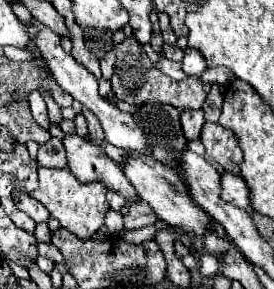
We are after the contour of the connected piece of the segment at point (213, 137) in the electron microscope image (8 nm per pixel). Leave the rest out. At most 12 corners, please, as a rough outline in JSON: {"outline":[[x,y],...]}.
{"outline":[[204,123],[200,141],[214,165],[238,175],[242,149],[232,131]]}

